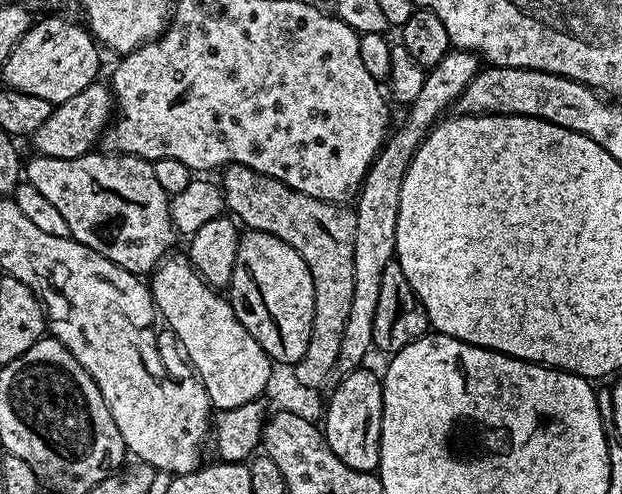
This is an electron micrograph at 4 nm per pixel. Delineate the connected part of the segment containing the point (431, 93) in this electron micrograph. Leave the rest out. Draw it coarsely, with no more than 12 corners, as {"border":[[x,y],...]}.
{"border":[[452,49],[427,71],[353,203],[353,302],[334,374],[373,351],[395,259],[401,181],[427,132],[481,69]]}

